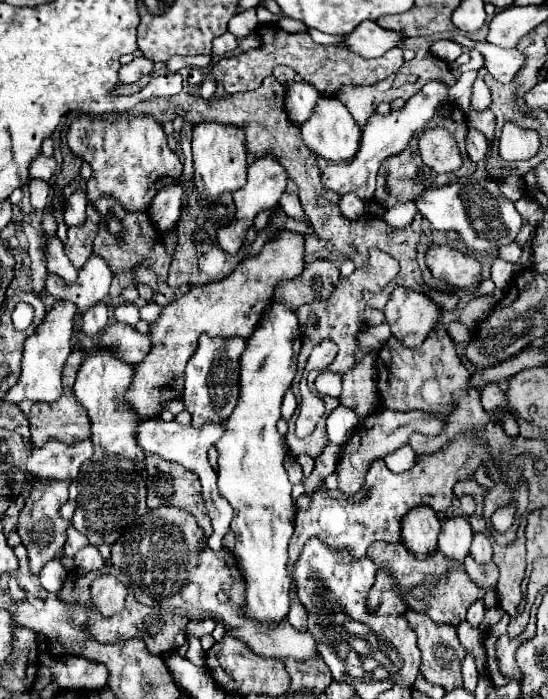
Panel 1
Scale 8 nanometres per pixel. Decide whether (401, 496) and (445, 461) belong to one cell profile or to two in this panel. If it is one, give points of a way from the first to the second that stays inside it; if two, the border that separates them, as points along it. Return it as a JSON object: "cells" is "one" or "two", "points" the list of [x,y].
{"cells":"one","points":[[424,481]]}

